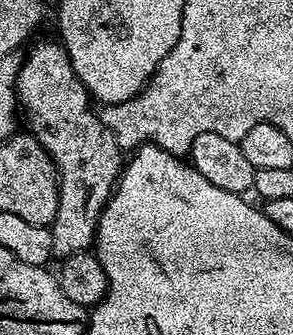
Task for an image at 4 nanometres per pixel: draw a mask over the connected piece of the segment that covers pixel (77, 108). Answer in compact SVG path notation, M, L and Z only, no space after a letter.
M60 40L41 41L29 54L24 54L21 69L17 73L17 104L20 116L27 124L28 132L49 152L49 157L57 167L59 178L59 207L51 226L53 231L53 251L64 259L73 253L86 252L97 240L97 224L105 209L123 168L123 150L112 131L101 122L98 110L91 104L89 92L75 75L71 59Z

